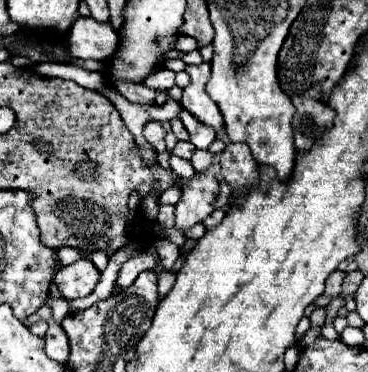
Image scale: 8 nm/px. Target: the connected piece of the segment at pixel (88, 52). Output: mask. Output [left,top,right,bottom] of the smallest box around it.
[69,16,117,60]

